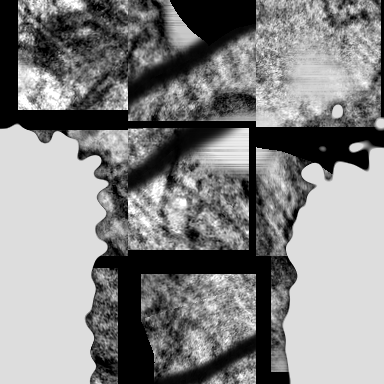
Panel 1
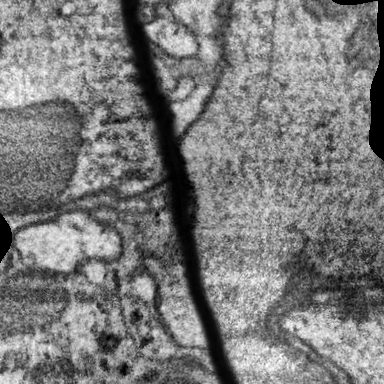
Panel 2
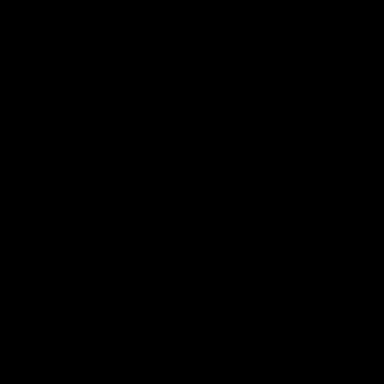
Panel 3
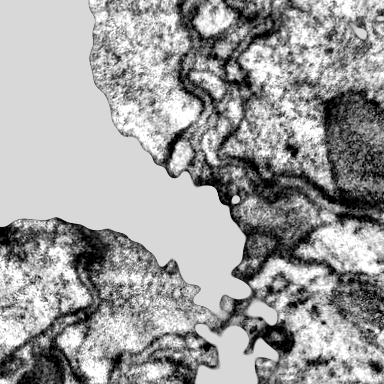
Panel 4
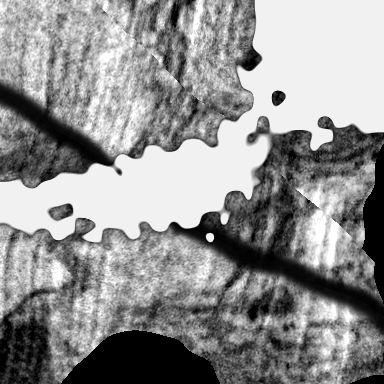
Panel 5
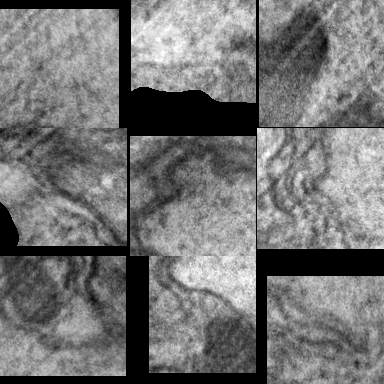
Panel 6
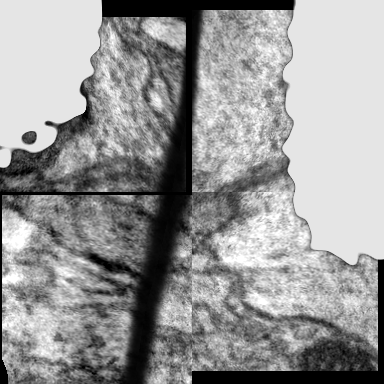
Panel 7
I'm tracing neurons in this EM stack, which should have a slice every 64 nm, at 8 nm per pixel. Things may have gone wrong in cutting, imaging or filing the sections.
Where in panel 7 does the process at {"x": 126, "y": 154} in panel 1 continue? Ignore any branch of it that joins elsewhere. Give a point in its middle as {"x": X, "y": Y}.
{"x": 8, "y": 230}

